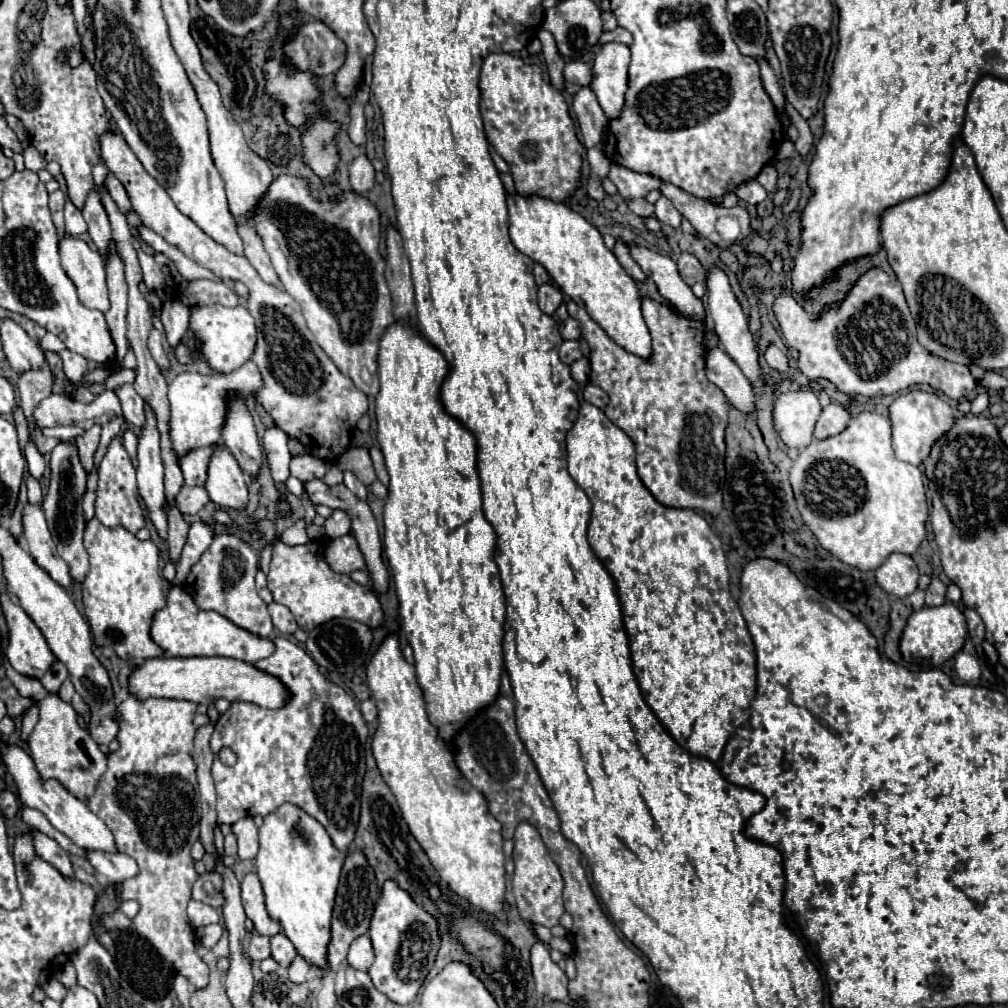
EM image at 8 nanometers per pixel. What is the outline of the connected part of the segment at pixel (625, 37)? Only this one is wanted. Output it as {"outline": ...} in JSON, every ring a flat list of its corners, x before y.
{"outline":[[615,28,613,32,605,32,605,34,599,38,597,46,602,46,605,42,623,42,623,44,629,46,631,40,633,40,633,36,631,36,629,30,625,30,625,28]]}

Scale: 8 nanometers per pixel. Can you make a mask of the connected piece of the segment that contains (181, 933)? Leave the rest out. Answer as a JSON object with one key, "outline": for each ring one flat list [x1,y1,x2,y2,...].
{"outline":[[129,694,127,700,119,704,119,734,117,740,121,748,109,754,107,772,99,778,99,786,95,794,89,798,89,808,107,824,113,832,117,850,129,854,137,860,141,872,133,880,121,884,121,900,137,900,141,904,139,914,133,918,135,930,149,940,155,950,171,962,183,976,187,976,197,988,207,986,209,968,195,954,195,934,187,928,187,904,191,900,191,886,197,880,197,872,193,868,191,846,199,838,199,786,195,776,193,754,193,738,197,728,193,724,197,712,195,702,187,700,171,700,171,698,147,698,139,700]]}

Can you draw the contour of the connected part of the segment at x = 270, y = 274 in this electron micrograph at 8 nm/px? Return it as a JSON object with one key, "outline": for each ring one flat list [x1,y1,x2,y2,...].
{"outline":[[247,222,237,224,237,232,243,240,245,246,245,256,251,262,251,266,261,274,261,278,269,284,279,284,279,278,271,266,271,260,267,258,267,250,263,250,263,242,261,238,255,234,255,228]]}

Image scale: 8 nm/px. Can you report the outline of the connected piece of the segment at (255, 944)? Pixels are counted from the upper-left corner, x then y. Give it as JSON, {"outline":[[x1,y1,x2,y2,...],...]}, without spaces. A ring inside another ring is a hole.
{"outline":[[253,934,251,944,249,944,249,958,255,960,255,962,261,962,261,960,265,960,269,956,271,956,269,938,263,938,261,934]]}

